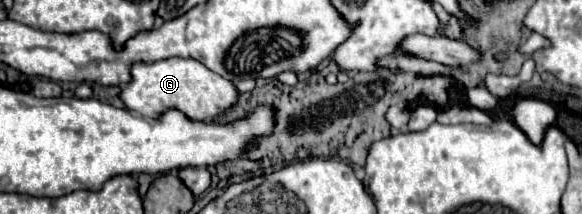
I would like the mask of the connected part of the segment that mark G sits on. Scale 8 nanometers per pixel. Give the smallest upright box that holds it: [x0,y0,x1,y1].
[121,58,239,120]

